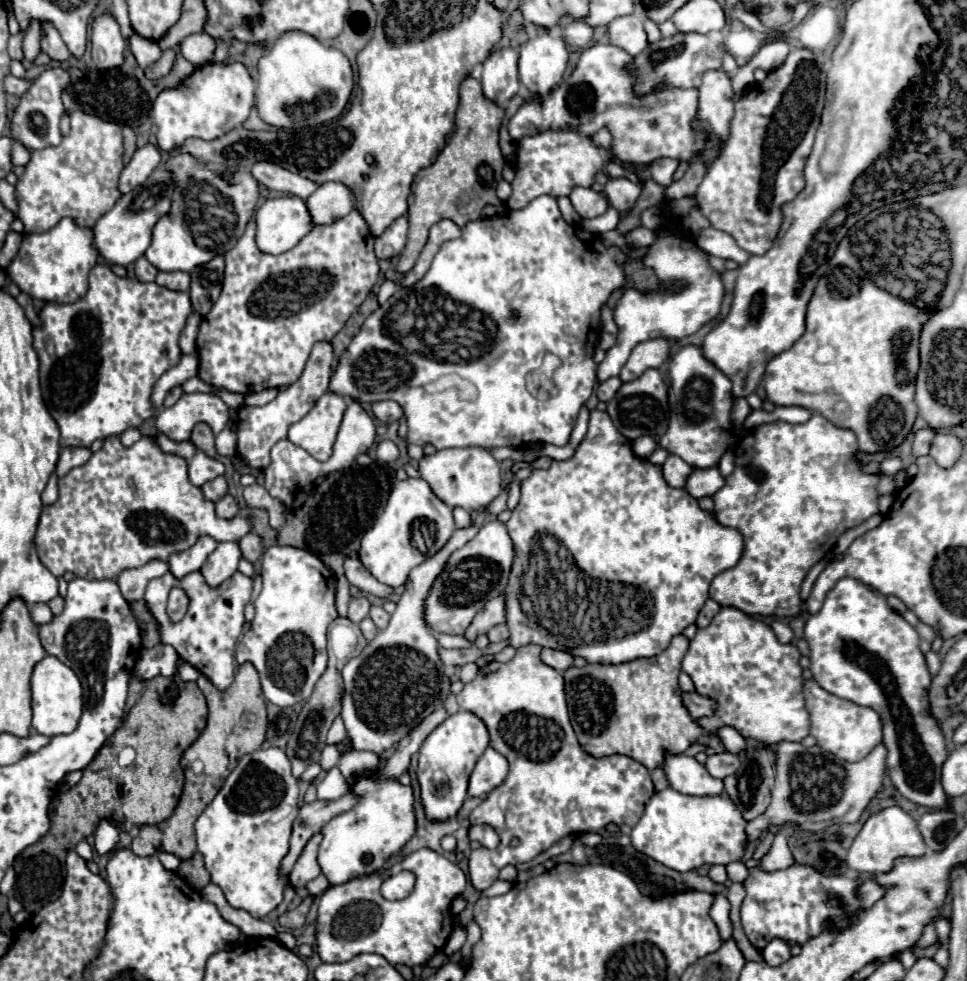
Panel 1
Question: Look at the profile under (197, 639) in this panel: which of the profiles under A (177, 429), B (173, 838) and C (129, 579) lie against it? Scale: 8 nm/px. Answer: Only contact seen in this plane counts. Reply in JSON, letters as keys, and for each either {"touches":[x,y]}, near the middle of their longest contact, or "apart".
{"A":"apart","B":{"touches":[215,685]},"C":{"touches":[151,580]}}

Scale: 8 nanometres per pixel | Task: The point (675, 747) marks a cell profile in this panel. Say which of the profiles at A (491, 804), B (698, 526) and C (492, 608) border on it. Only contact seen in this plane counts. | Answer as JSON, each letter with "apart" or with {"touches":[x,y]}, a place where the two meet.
{"A":{"touches":[579,742]},"B":{"touches":[636,657]},"C":"apart"}

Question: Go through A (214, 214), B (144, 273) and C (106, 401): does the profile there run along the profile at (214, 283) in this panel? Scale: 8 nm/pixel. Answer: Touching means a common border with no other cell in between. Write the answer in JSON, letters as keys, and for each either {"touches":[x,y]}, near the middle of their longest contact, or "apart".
{"A":{"touches":[205,262]},"B":"apart","C":{"touches":[190,300]}}

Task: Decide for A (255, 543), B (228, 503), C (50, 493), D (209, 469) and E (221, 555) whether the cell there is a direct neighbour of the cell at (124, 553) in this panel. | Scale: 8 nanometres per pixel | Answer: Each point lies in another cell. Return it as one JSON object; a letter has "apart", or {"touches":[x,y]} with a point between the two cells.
{"A":{"touches":[245,535]},"B":{"touches":[222,517]},"C":{"touches":[57,494]},"D":{"touches":[189,478]},"E":{"touches":[228,540]}}

